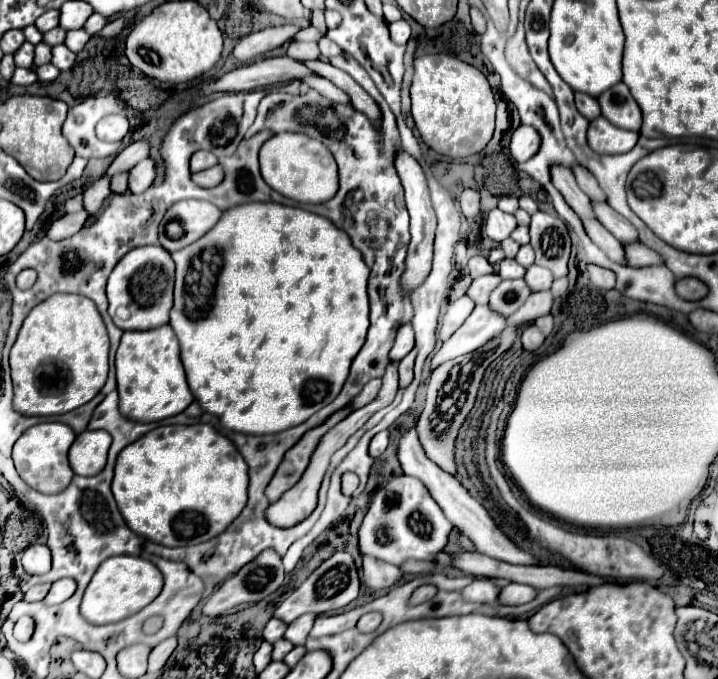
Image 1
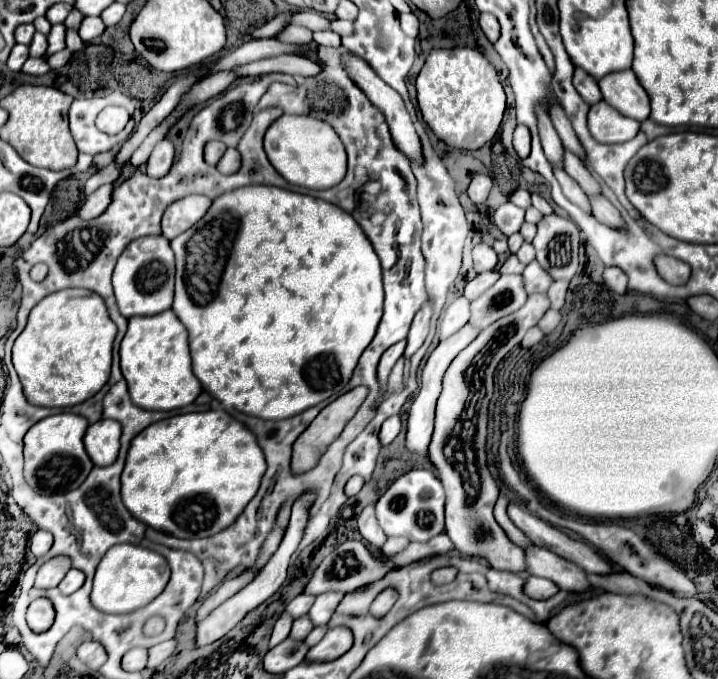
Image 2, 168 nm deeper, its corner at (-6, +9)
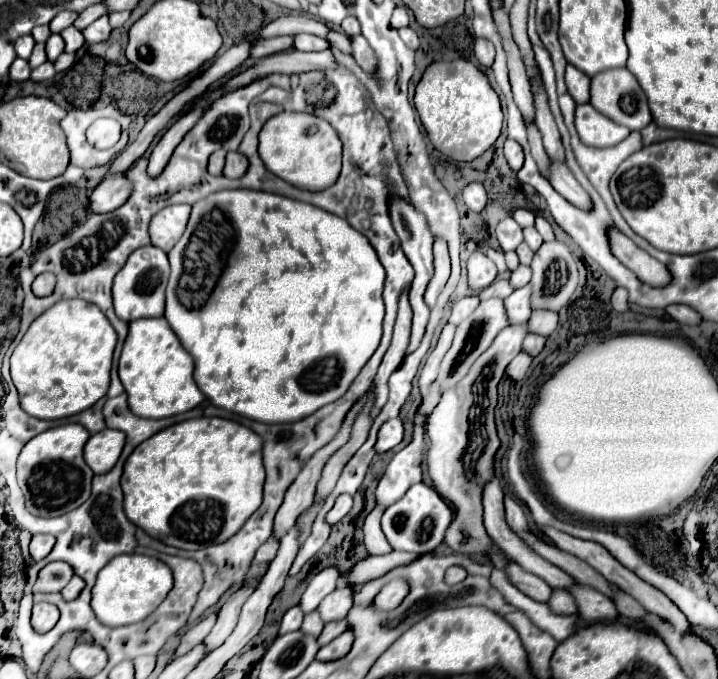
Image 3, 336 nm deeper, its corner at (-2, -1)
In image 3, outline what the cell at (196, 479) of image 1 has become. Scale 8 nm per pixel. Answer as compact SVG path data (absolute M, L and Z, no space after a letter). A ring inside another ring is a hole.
M192 418L192 420L184 420L178 422L170 428L164 428L160 434L154 434L152 438L148 438L148 442L142 442L126 460L124 464L124 474L122 474L122 490L124 490L124 512L128 516L130 522L134 522L138 528L142 528L146 534L150 534L152 538L174 546L174 548L182 548L182 550L200 550L200 548L208 548L210 544L220 544L228 538L232 538L242 526L244 522L250 518L252 512L258 510L258 506L262 504L262 486L266 480L266 472L264 472L264 464L262 464L262 438L246 428L240 422L234 420L226 420L226 418Z

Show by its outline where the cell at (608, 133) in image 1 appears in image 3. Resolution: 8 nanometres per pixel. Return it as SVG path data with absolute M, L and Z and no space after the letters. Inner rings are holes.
M578 104L576 106L574 124L576 124L580 140L584 144L596 146L596 148L614 146L630 134L630 130L626 126L620 126L614 120L606 118L604 114L600 114L590 104Z

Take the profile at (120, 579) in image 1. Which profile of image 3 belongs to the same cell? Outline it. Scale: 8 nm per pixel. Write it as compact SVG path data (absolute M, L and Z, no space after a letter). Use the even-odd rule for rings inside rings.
M140 554L116 556L98 572L96 586L92 588L92 610L102 624L108 626L134 624L152 614L160 606L160 602L164 602L170 590L172 572L158 558Z

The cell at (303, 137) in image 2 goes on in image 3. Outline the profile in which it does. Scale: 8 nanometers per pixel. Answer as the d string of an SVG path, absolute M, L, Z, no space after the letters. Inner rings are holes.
M280 112L260 130L260 158L268 170L286 182L306 188L324 190L332 186L342 168L342 142L336 130L320 116L306 112Z

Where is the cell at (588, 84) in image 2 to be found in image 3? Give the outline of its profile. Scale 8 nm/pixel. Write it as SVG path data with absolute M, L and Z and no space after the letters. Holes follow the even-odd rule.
M566 66L566 88L570 92L570 96L578 102L584 104L590 100L590 78L582 72L576 70L576 66Z

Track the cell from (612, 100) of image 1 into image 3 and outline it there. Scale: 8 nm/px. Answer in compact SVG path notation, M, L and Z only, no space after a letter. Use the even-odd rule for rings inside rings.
M616 68L616 70L604 70L590 80L590 104L602 112L604 116L612 118L614 122L628 126L630 130L642 130L652 122L646 94L640 88L638 80L626 70L626 68Z

